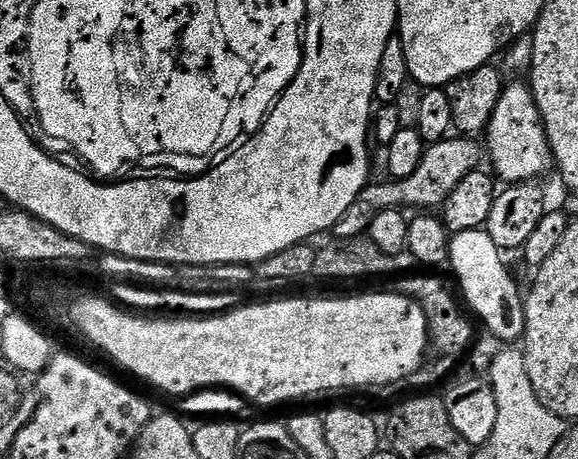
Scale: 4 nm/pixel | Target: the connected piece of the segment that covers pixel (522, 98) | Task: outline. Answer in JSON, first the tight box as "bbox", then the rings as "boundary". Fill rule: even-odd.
{"bbox":[484,82,555,186],"boundary":[[[510,82],[503,87],[500,102],[496,102],[496,114],[492,114],[490,124],[486,127],[485,140],[484,152],[485,155],[486,152],[490,155],[489,167],[501,183],[503,180],[503,185],[513,186],[541,181],[541,176],[549,168],[551,171],[555,167],[540,112],[525,83]]]}

